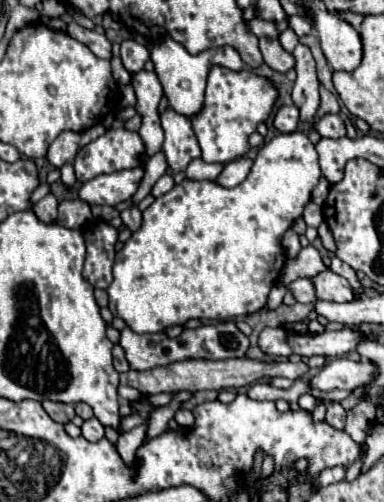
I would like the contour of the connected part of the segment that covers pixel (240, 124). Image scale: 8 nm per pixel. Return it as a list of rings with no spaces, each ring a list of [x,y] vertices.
[[[211,66],[207,76],[203,108],[191,118],[205,162],[227,164],[249,152],[249,136],[261,122],[271,116],[279,92],[269,78],[257,76],[249,70],[229,70],[223,66]]]

